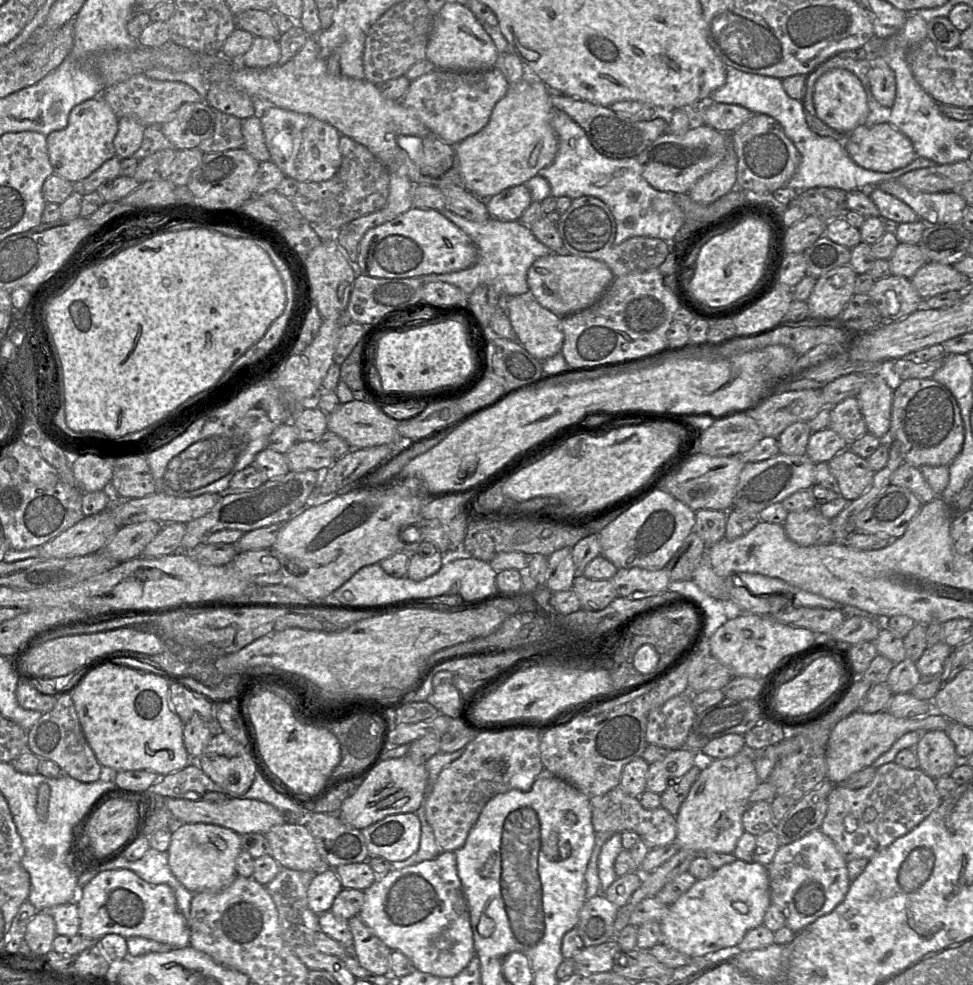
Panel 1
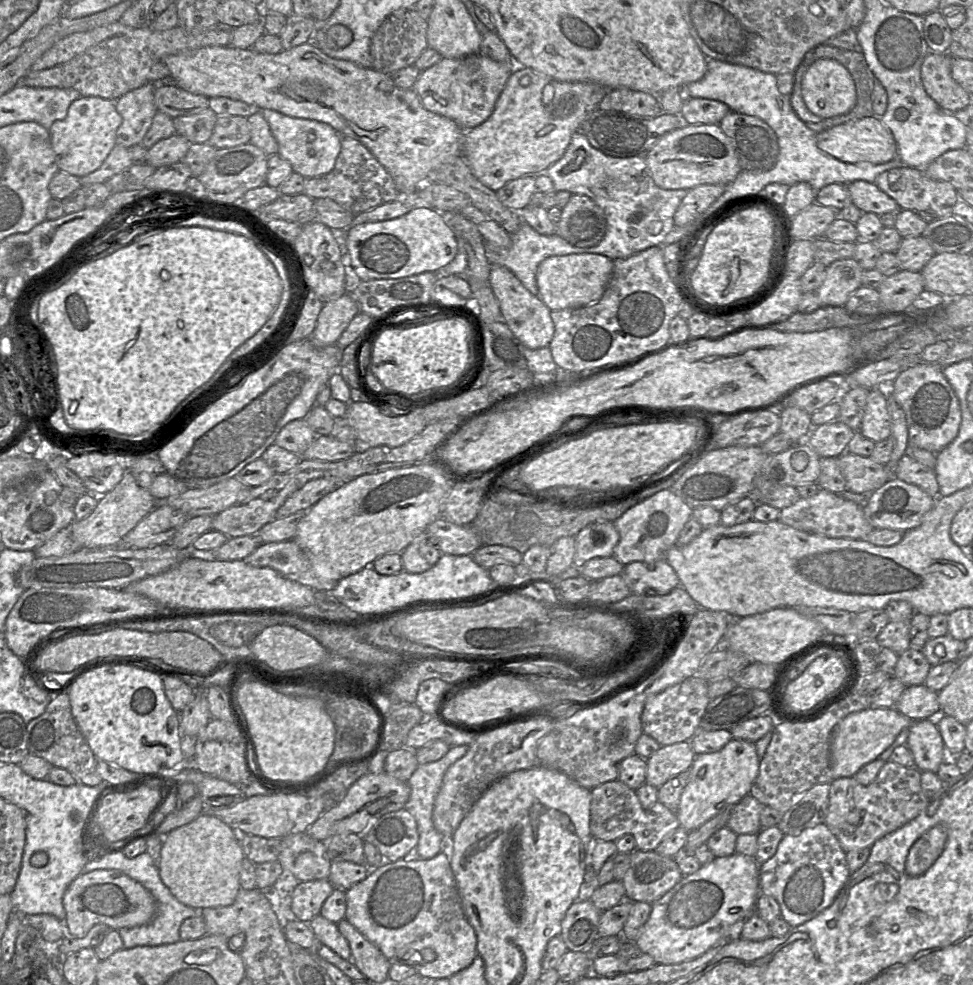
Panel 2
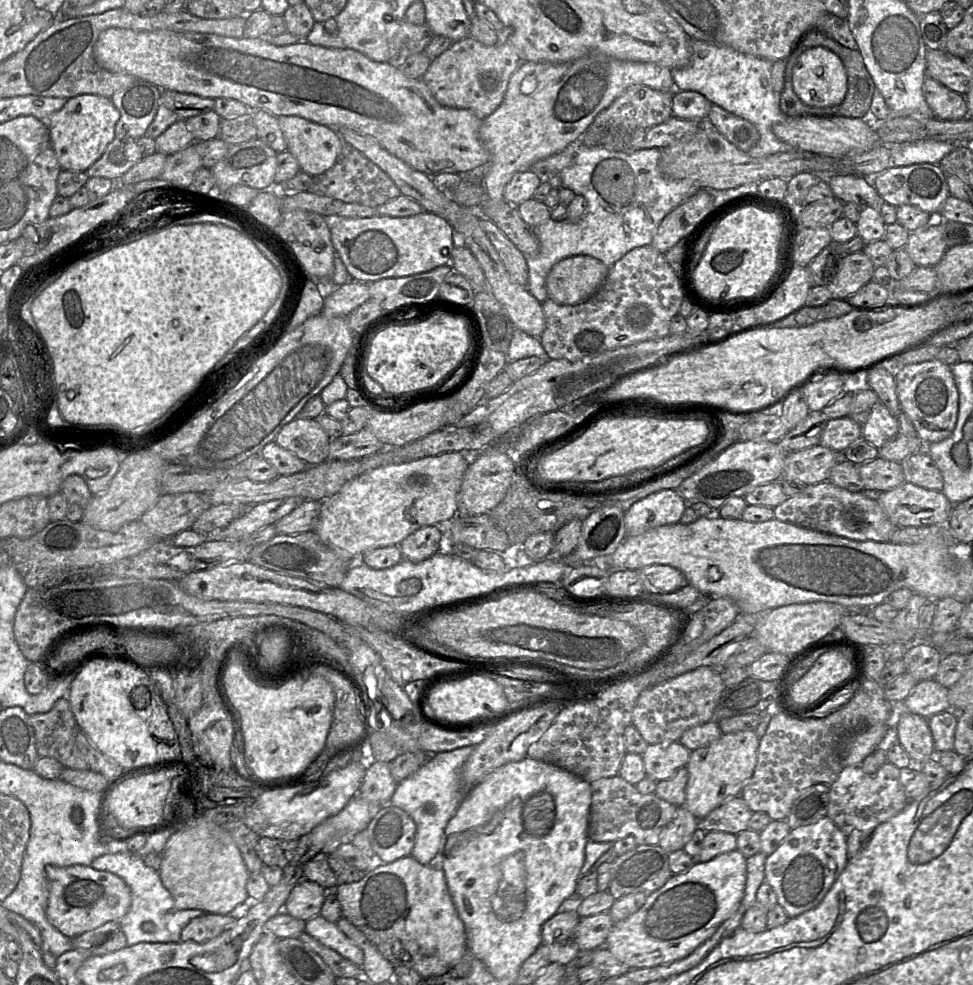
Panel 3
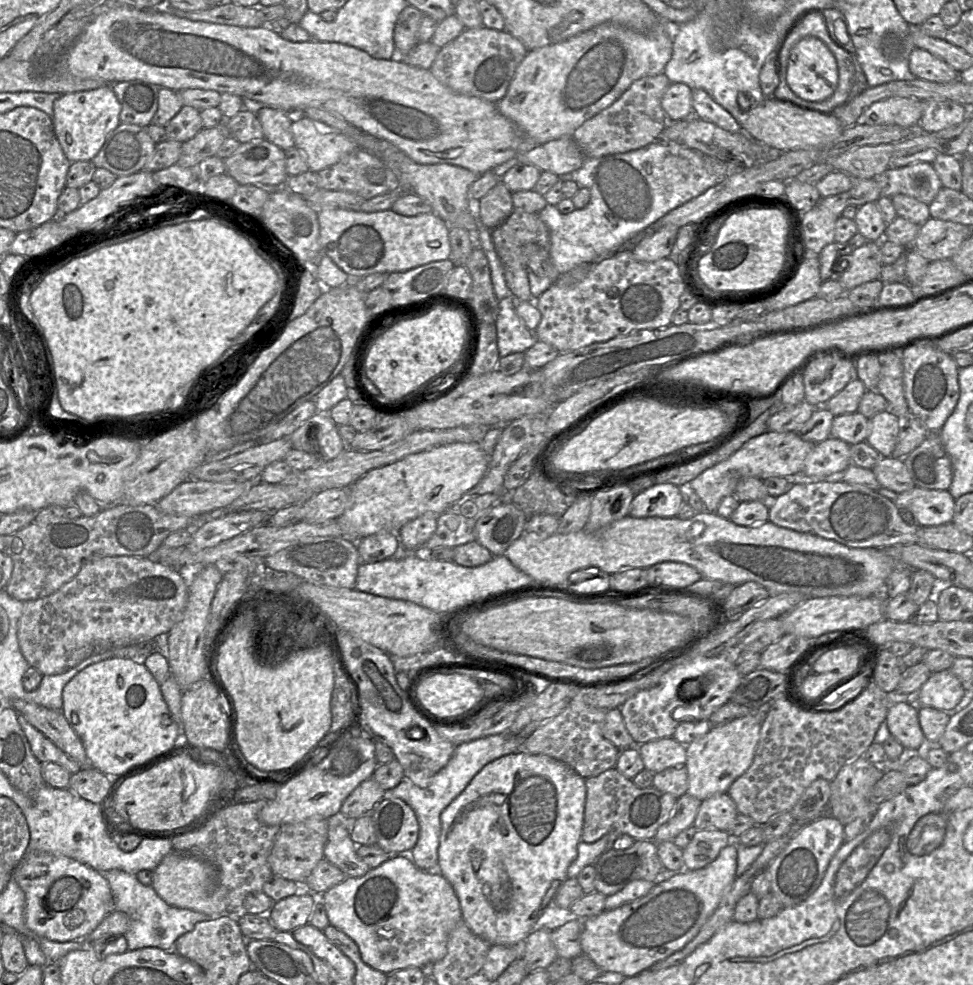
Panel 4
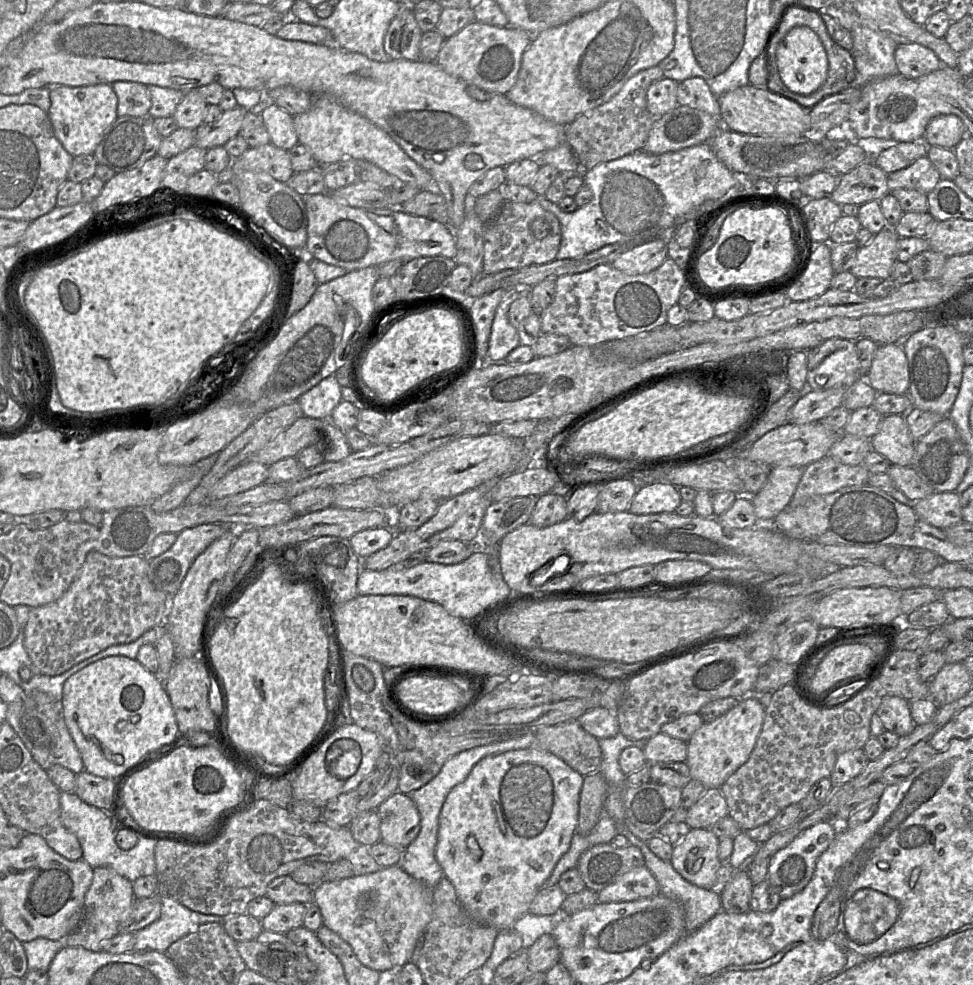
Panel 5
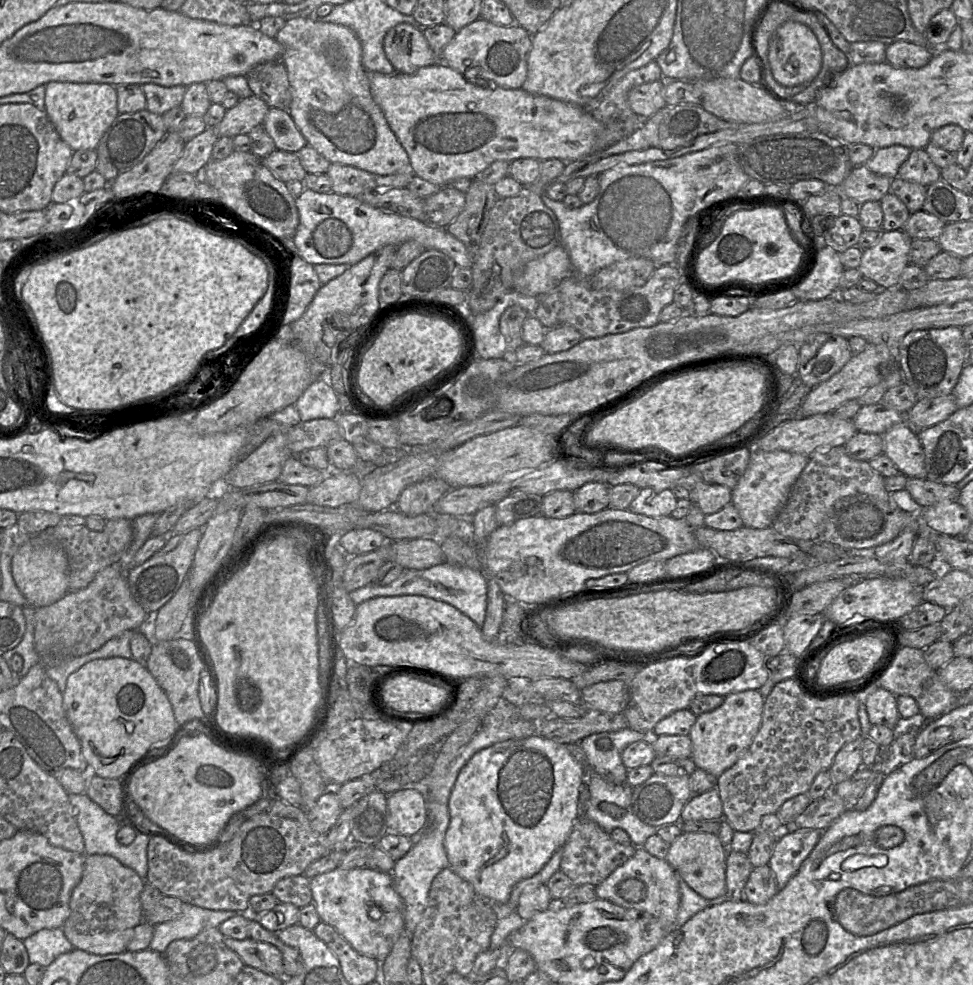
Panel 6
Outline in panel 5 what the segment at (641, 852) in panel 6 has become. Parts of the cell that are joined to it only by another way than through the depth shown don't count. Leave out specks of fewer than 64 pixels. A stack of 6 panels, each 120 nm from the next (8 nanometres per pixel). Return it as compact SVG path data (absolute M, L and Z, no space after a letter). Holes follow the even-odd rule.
M644 865L624 874L615 883L598 893L598 902L631 902L651 898L660 894L660 886Z

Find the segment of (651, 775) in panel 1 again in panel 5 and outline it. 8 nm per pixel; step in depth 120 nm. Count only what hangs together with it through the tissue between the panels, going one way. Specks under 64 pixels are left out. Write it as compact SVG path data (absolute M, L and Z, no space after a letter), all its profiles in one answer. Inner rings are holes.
M658 733L647 740L643 752L648 764L685 762L688 745L680 739Z

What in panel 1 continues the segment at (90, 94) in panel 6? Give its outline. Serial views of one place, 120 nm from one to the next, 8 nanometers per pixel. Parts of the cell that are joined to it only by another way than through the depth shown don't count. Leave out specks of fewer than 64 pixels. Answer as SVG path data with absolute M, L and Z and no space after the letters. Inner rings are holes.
M100 97L86 100L72 108L68 124L62 130L47 135L47 149L55 174L75 183L90 176L104 162L116 156L114 138L119 119Z

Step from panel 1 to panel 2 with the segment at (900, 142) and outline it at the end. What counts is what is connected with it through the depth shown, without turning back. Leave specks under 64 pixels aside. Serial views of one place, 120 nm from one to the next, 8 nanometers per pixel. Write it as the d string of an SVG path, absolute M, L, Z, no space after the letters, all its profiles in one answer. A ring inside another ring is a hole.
M865 117L857 121L834 126L830 129L817 133L817 146L834 158L848 163L868 162L883 164L897 157L897 147L890 130L882 123L881 117Z

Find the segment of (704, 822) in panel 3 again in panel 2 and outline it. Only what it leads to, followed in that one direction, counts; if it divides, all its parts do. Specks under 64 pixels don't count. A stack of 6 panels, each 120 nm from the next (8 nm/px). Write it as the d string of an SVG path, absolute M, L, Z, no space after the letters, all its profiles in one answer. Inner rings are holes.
M746 795L734 807L726 827L737 835L760 832L760 813L765 805L751 795Z

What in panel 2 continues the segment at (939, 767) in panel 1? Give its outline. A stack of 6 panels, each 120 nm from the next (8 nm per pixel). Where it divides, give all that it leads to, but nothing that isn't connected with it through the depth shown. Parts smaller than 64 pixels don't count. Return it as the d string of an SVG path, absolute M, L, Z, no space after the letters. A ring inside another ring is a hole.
M936 719L913 721L908 728L906 746L913 754L915 767L920 771L936 773L939 766L948 758Z

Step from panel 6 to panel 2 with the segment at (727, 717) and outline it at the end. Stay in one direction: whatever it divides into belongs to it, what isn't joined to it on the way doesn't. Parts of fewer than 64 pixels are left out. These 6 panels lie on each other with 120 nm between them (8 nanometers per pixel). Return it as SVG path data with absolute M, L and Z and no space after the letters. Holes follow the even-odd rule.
M731 739L717 752L696 755L676 812L680 826L691 832L727 807L734 807L749 795L759 773L759 765L755 743L744 740Z

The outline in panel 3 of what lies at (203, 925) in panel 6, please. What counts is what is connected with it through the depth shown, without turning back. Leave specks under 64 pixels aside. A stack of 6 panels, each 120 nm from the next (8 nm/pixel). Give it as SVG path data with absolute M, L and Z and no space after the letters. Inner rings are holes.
M137 853L105 854L96 858L90 865L95 870L111 872L120 877L130 889L131 906L126 915L120 919L119 926L126 937L127 946L138 943L178 943L182 929L188 922L204 915L201 910L179 910L174 899L163 886L157 870L145 865L144 857ZM151 922L154 931L144 932L142 924Z

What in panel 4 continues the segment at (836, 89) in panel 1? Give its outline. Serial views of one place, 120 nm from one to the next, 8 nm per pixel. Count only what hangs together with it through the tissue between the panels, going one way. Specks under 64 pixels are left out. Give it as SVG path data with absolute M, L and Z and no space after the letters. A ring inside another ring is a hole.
M813 36L805 37L790 51L786 82L799 98L809 102L824 101L832 96L838 84L836 59L821 40Z

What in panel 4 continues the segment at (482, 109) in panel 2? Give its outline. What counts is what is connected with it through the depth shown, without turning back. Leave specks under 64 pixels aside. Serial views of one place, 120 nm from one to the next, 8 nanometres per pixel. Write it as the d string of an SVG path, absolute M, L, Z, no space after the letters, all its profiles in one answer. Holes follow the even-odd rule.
M485 26L465 28L457 38L440 48L429 70L454 92L497 104L506 95L515 71L527 53L527 48L506 30Z

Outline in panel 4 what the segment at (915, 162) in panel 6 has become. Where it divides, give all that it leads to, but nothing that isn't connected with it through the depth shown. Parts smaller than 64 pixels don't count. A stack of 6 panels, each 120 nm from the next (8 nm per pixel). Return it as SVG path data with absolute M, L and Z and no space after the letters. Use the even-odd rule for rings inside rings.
M916 162L900 168L888 168L874 178L880 188L880 196L893 197L896 194L904 194L929 205L943 187L932 164Z

